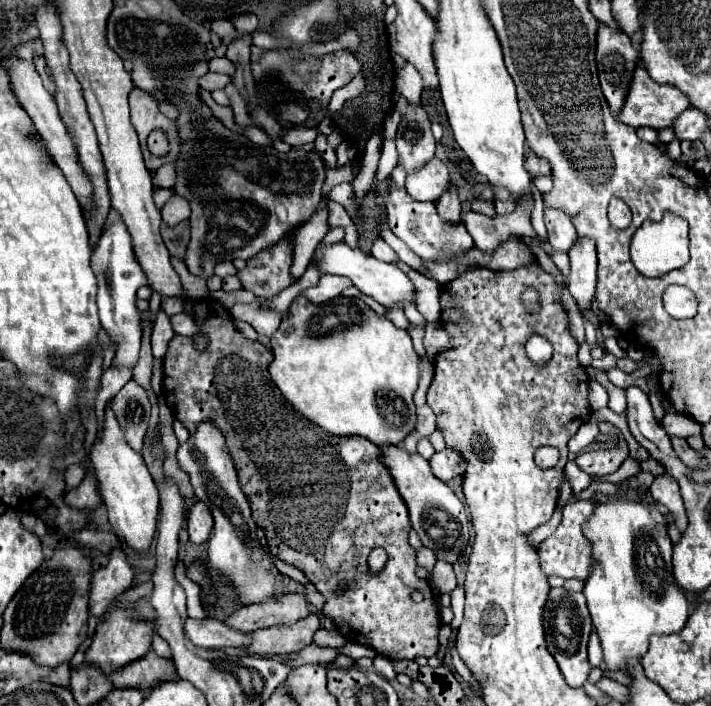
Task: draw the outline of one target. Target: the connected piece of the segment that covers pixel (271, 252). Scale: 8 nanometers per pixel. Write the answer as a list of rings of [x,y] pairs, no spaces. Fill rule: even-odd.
[[[292,234],[248,258],[246,268],[242,268],[236,276],[240,278],[242,288],[248,288],[260,298],[272,298],[294,282],[290,276],[290,266]]]

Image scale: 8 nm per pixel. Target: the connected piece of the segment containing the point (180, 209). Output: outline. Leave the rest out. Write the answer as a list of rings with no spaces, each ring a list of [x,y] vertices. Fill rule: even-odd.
[[[174,194],[166,206],[162,208],[162,220],[168,224],[168,226],[176,226],[178,222],[182,220],[188,220],[190,218],[190,206],[188,206],[188,200],[182,198],[180,194]]]

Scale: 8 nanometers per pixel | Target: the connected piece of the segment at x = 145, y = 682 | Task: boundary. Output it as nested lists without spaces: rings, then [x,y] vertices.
[[[152,650],[146,652],[142,658],[126,664],[122,670],[116,670],[112,674],[112,684],[116,688],[140,688],[150,690],[152,686],[158,686],[166,680],[176,680],[176,668],[172,660],[160,658]]]

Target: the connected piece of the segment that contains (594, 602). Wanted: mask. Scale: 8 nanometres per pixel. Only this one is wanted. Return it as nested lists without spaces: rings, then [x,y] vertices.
[[[622,486],[608,502],[596,502],[582,532],[592,542],[592,568],[582,592],[600,636],[604,662],[610,670],[626,672],[626,660],[642,658],[652,634],[680,632],[690,616],[688,600],[672,576],[668,526],[648,490]]]

